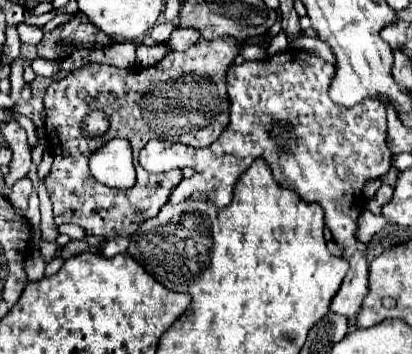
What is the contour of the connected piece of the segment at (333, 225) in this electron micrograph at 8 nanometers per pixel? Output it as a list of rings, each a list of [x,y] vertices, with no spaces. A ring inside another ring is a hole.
[[[287,49],[279,55],[267,57],[263,61],[245,61],[243,65],[231,65],[227,71],[227,93],[231,101],[231,121],[227,129],[221,133],[221,137],[211,143],[209,147],[195,149],[191,145],[181,143],[167,143],[159,139],[151,139],[139,155],[139,163],[149,173],[161,173],[175,167],[193,167],[194,175],[190,184],[179,184],[170,196],[172,204],[178,204],[196,191],[205,191],[207,199],[213,201],[217,207],[229,205],[229,199],[233,197],[233,185],[241,173],[253,163],[253,159],[261,157],[267,161],[267,165],[273,169],[275,179],[279,185],[293,189],[299,193],[303,201],[315,201],[321,203],[325,209],[325,225],[331,229],[333,239],[345,247],[345,259],[349,261],[349,271],[341,283],[341,289],[333,297],[329,311],[343,315],[343,317],[355,317],[361,309],[361,303],[367,295],[367,259],[365,251],[367,245],[359,243],[355,239],[357,231],[357,217],[361,215],[365,201],[363,201],[363,185],[369,179],[383,177],[391,167],[391,151],[387,145],[387,123],[385,123],[385,107],[383,101],[377,99],[365,99],[359,105],[345,109],[331,101],[329,87],[335,77],[333,65],[325,65],[319,57],[313,57],[301,49]]]

